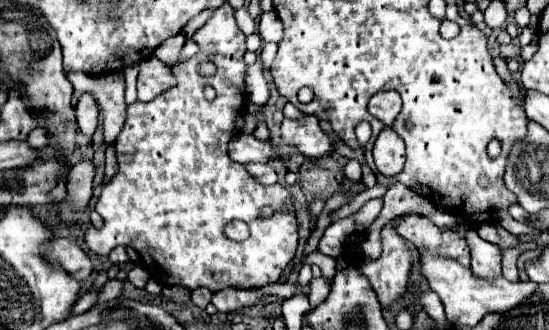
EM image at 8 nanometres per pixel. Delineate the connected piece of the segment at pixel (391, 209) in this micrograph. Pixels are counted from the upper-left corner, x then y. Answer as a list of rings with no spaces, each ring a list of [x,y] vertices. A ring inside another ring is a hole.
[[[395,183],[389,187],[389,191],[383,197],[385,205],[379,213],[379,217],[375,221],[381,221],[379,227],[385,227],[385,223],[389,223],[395,217],[401,217],[405,213],[421,213],[425,217],[429,217],[437,227],[453,227],[457,223],[457,217],[453,213],[443,211],[441,207],[437,207],[431,199],[415,193],[413,189]]]

